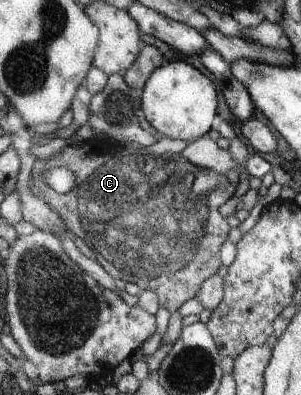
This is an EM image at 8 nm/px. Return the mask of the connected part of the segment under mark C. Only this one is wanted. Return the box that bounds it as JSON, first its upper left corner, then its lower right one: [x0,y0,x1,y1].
[30,139,239,313]

